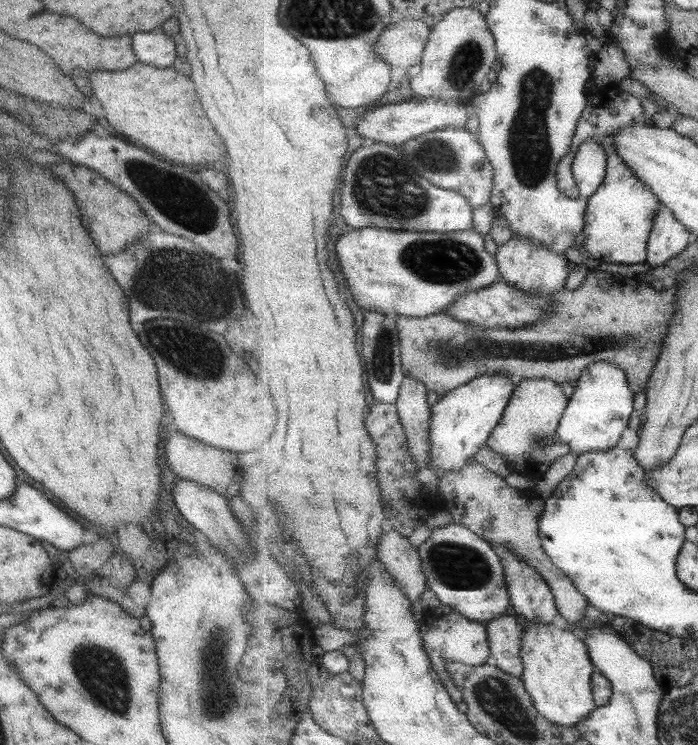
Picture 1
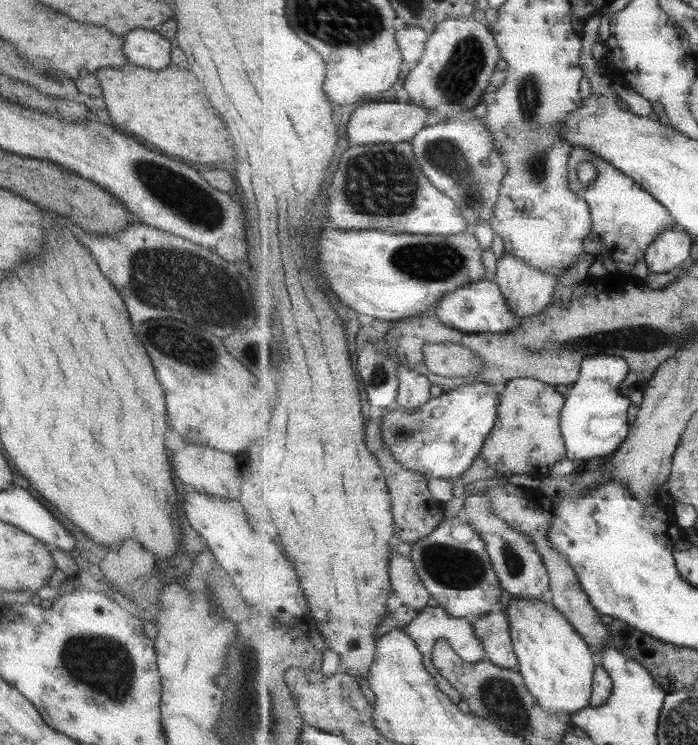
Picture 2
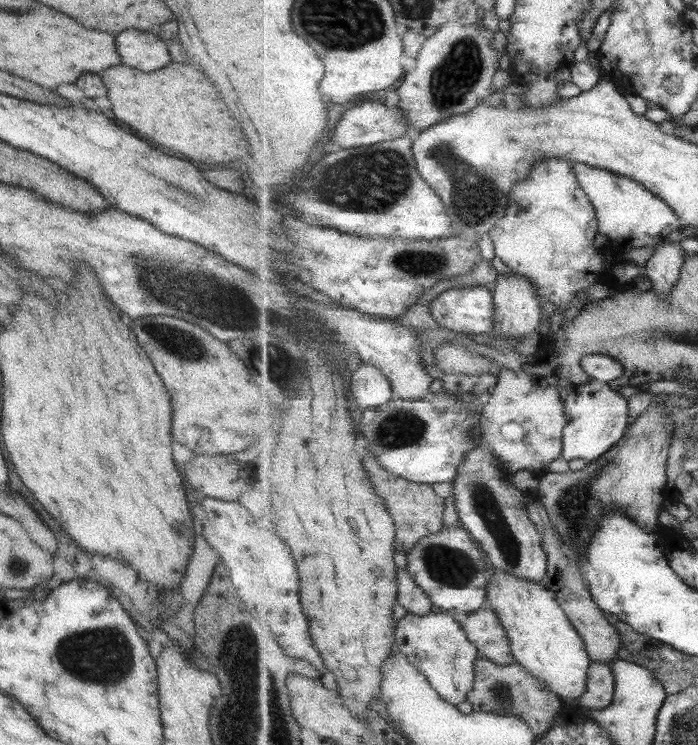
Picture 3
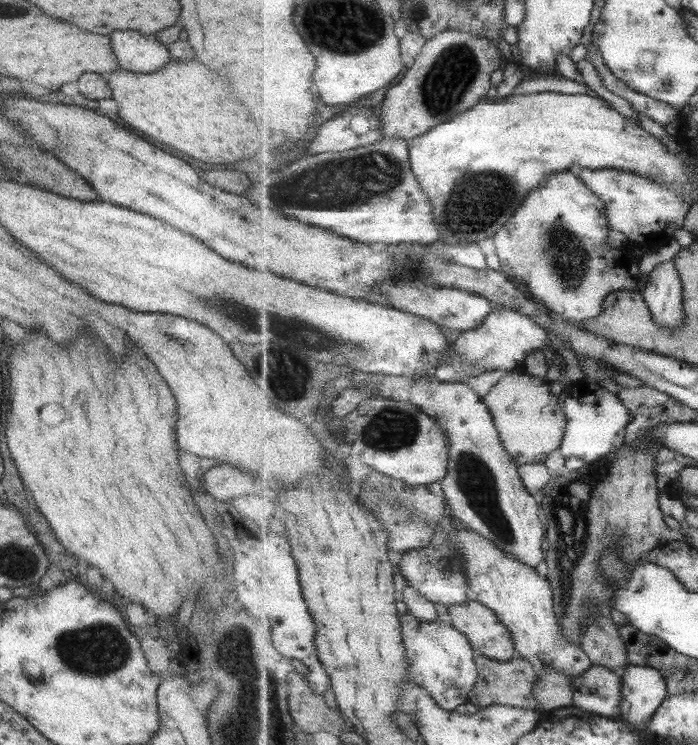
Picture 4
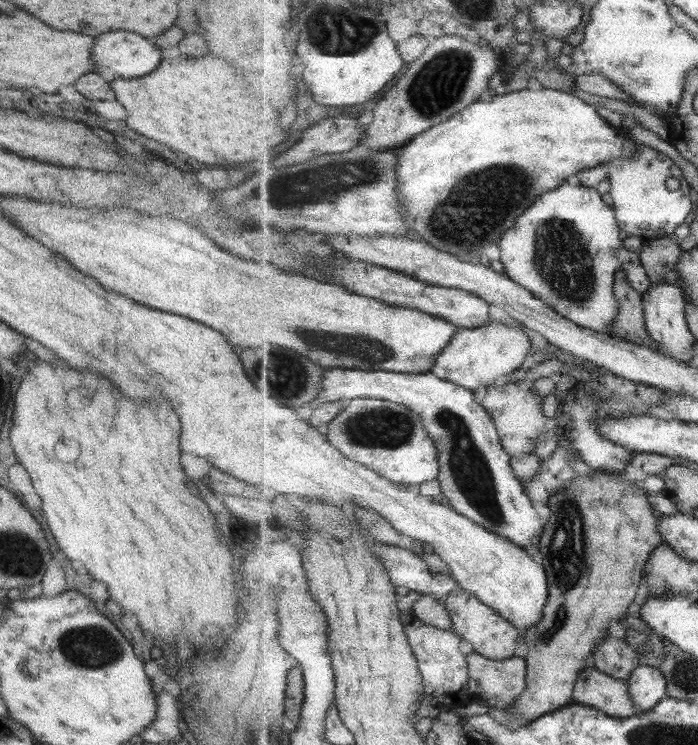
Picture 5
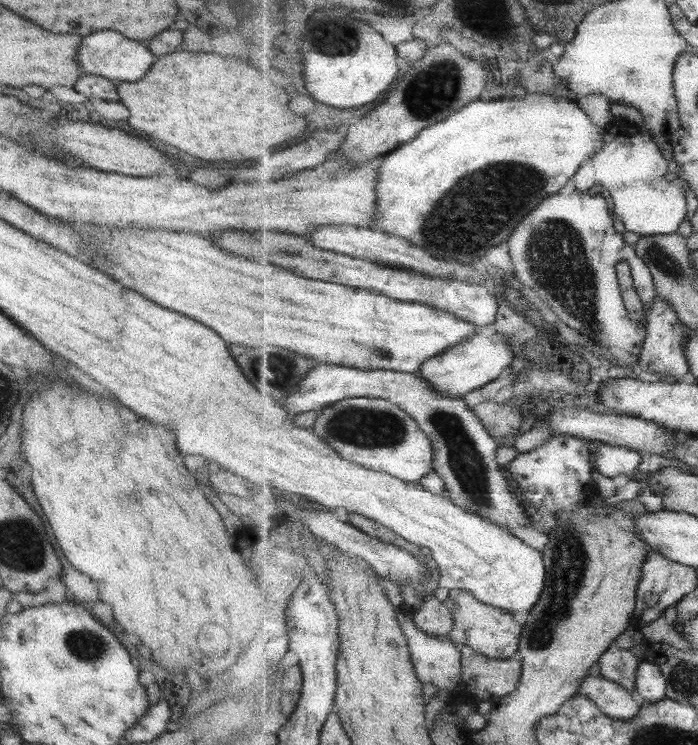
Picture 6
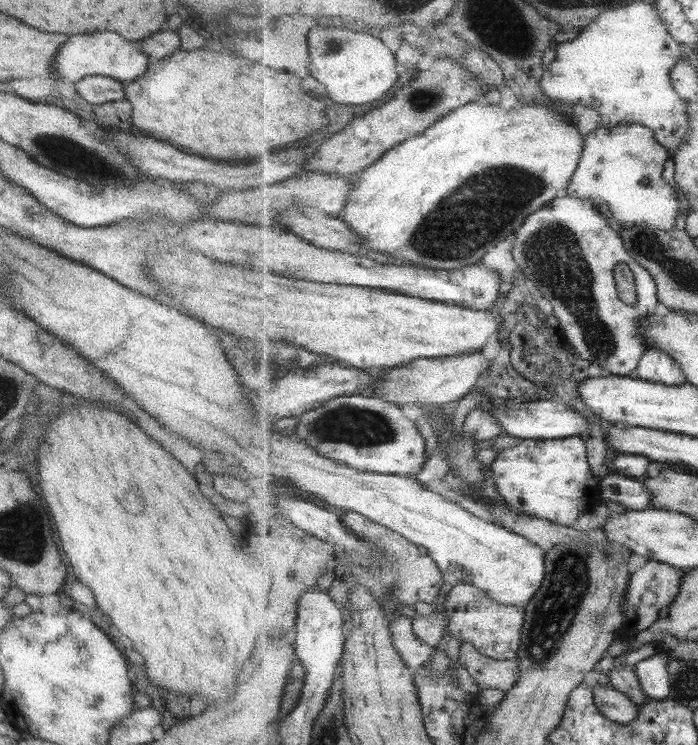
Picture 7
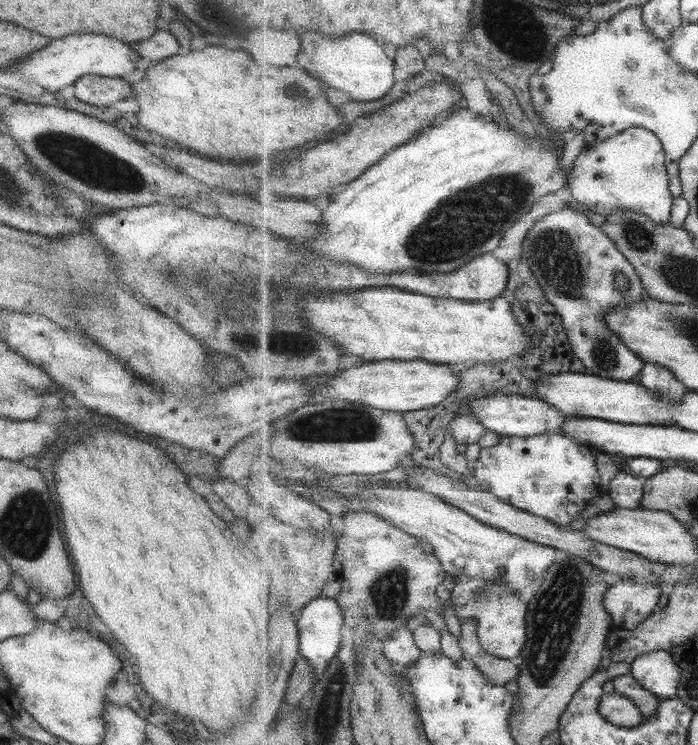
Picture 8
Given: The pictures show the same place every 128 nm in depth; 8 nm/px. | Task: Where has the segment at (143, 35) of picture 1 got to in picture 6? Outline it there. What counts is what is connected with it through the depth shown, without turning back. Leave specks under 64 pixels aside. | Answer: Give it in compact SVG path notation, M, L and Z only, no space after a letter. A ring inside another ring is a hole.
M109 30L85 36L77 54L77 63L81 67L82 74L103 76L115 84L135 82L143 78L153 62L155 62L155 56L147 49L145 42L128 39L125 36L119 36L119 32L109 32Z

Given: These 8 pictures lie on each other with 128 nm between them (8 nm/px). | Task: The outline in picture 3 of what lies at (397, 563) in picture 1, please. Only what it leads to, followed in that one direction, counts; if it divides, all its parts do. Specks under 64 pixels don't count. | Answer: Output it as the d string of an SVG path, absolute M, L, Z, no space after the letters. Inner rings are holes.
M399 567L398 572L398 603L404 607L408 613L419 616L427 616L431 614L431 606L433 606L430 597L417 584L417 581L409 573L408 567Z

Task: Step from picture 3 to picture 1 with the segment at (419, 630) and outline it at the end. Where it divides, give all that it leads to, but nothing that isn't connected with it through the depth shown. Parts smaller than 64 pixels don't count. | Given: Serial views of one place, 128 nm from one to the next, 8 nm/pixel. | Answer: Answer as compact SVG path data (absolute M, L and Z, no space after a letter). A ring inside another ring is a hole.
M442 607L424 611L421 620L421 635L425 639L425 648L433 668L439 677L443 679L445 687L451 693L451 698L456 704L464 702L464 696L459 687L453 682L453 678L447 673L447 662L463 662L463 664L479 666L491 661L491 645L489 644L488 627L484 623L472 621L463 616L463 613L451 608L451 612L445 612Z

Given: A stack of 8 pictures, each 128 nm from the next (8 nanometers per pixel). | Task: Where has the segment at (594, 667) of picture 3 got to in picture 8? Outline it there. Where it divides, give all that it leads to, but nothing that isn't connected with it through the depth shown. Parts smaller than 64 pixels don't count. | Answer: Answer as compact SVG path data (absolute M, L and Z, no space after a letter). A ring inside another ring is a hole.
M616 690L603 695L599 712L611 721L611 724L625 728L633 728L645 723L645 716L638 705Z

